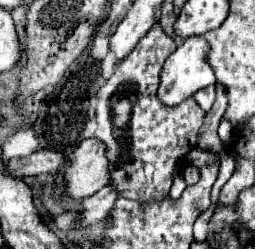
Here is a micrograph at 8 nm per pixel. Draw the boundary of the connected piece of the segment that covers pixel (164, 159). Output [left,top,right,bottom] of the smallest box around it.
[95,21,205,203]

